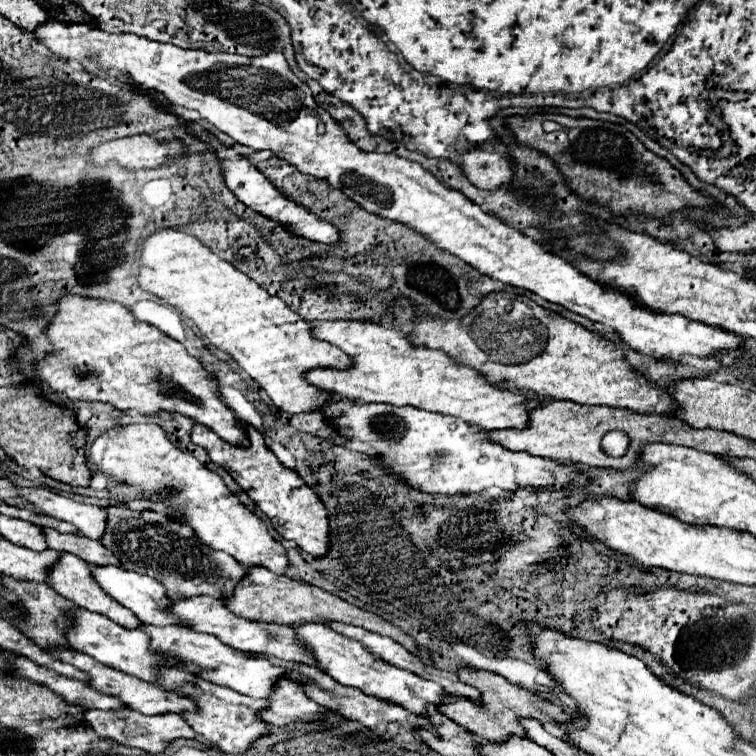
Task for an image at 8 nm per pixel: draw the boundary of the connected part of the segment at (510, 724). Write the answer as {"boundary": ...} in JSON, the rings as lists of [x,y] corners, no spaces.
{"boundary":[[[461,668],[457,674],[467,684],[479,688],[479,692],[483,696],[483,706],[477,706],[471,700],[465,700],[465,698],[449,696],[449,704],[445,704],[445,708],[439,708],[439,710],[445,716],[449,716],[453,722],[457,722],[459,726],[473,732],[479,740],[503,742],[503,740],[509,740],[511,736],[525,736],[525,728],[521,724],[521,718],[533,718],[533,720],[539,720],[543,724],[545,722],[567,724],[569,720],[573,720],[571,714],[567,714],[561,706],[557,706],[557,704],[553,704],[549,700],[543,700],[541,696],[507,682],[499,674],[485,672],[485,670],[473,670],[473,668]]]}

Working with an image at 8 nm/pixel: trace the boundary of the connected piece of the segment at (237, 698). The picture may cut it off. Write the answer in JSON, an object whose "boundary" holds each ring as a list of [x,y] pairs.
{"boundary":[[[171,668],[169,672],[161,672],[161,684],[159,686],[165,690],[181,692],[181,696],[185,696],[185,692],[193,692],[193,696],[189,696],[189,698],[197,704],[197,712],[189,712],[189,716],[183,716],[183,718],[189,720],[189,724],[193,724],[195,732],[199,732],[207,740],[213,740],[223,752],[243,754],[251,748],[251,744],[255,740],[269,734],[267,724],[259,718],[259,712],[269,708],[267,698],[253,700],[249,696],[241,696],[239,692],[233,692],[225,686],[213,684],[209,680],[203,680],[199,676],[183,672],[179,668]]]}

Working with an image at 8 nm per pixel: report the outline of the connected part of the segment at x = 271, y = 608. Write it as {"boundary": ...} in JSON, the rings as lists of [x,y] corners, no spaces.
{"boundary":[[[255,566],[255,568],[247,568],[247,576],[241,580],[241,584],[235,588],[233,598],[227,598],[225,604],[229,608],[233,608],[233,612],[237,612],[237,616],[243,616],[247,620],[255,620],[255,622],[269,622],[269,624],[285,624],[285,626],[301,626],[301,624],[309,624],[309,622],[321,622],[321,624],[329,624],[329,622],[343,622],[343,624],[353,624],[353,626],[361,626],[369,632],[381,634],[381,636],[389,636],[393,640],[397,640],[399,644],[403,644],[409,652],[413,652],[415,656],[419,656],[423,660],[423,664],[433,666],[431,654],[427,648],[415,644],[415,640],[405,634],[401,628],[393,626],[389,620],[383,620],[381,616],[361,610],[349,602],[345,602],[339,596],[333,596],[317,586],[305,584],[301,580],[291,580],[287,576],[277,576],[273,572],[269,572],[267,568]]]}

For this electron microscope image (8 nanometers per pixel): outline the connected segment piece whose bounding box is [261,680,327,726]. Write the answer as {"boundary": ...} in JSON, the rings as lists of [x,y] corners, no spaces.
{"boundary":[[[285,680],[277,692],[273,692],[271,708],[269,712],[261,712],[265,716],[265,722],[275,726],[289,726],[293,722],[315,722],[319,716],[323,716],[327,710],[313,700],[307,698],[301,684],[293,684],[291,680]]]}

